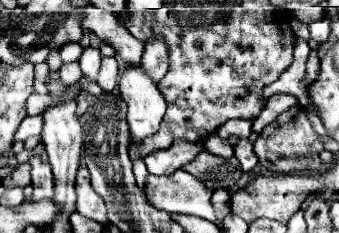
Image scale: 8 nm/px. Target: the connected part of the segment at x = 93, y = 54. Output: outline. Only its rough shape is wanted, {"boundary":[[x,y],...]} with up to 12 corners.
{"boundary":[[84,49],[80,61],[82,73],[96,81],[100,69],[100,51]]}

